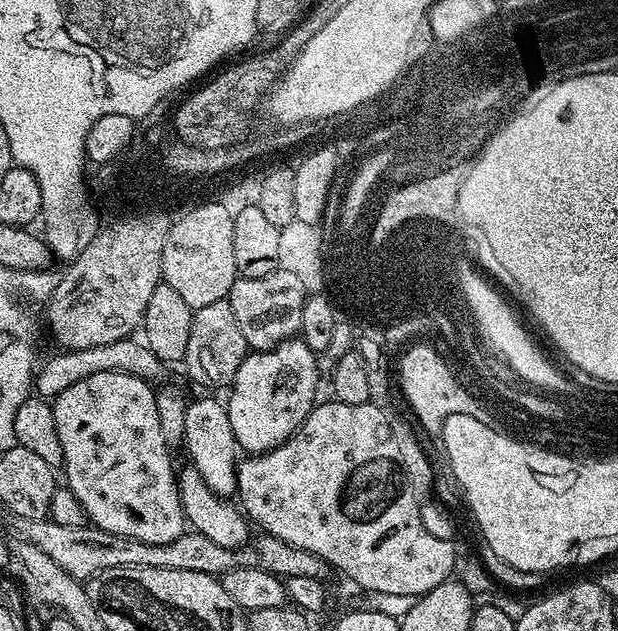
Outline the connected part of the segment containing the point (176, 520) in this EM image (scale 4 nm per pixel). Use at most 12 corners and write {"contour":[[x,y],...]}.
{"contour":[[104,371],[53,398],[89,524],[187,528],[151,382]]}

